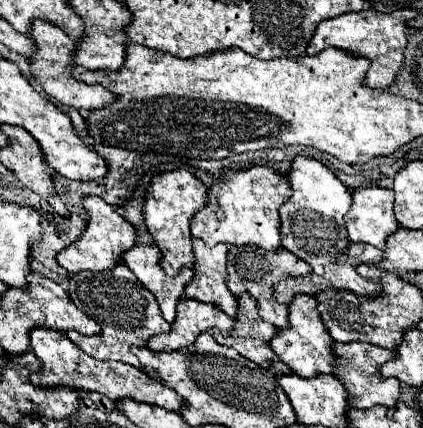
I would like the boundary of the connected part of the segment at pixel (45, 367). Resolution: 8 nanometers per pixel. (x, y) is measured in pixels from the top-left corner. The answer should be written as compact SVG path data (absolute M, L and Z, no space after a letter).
M34 328L30 334L30 344L38 360L42 362L42 374L32 376L38 386L46 388L56 388L56 386L68 386L72 390L84 390L84 392L98 392L112 402L132 398L136 402L146 402L154 404L166 410L180 410L184 408L184 400L176 396L176 392L168 386L164 386L160 380L150 378L144 374L140 368L134 368L124 362L112 362L112 360L94 360L92 356L86 356L68 336L54 332L54 330L44 330L44 328Z

